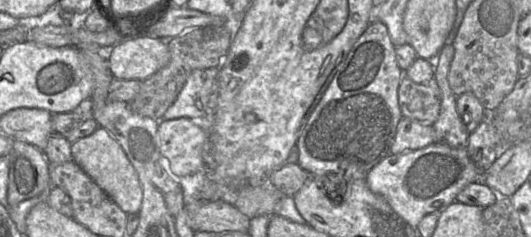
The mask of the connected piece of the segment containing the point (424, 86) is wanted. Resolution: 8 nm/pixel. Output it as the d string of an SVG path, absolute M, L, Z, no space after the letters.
M403 75L398 101L403 117L432 125L439 116L441 92L435 78L426 83L415 83Z

